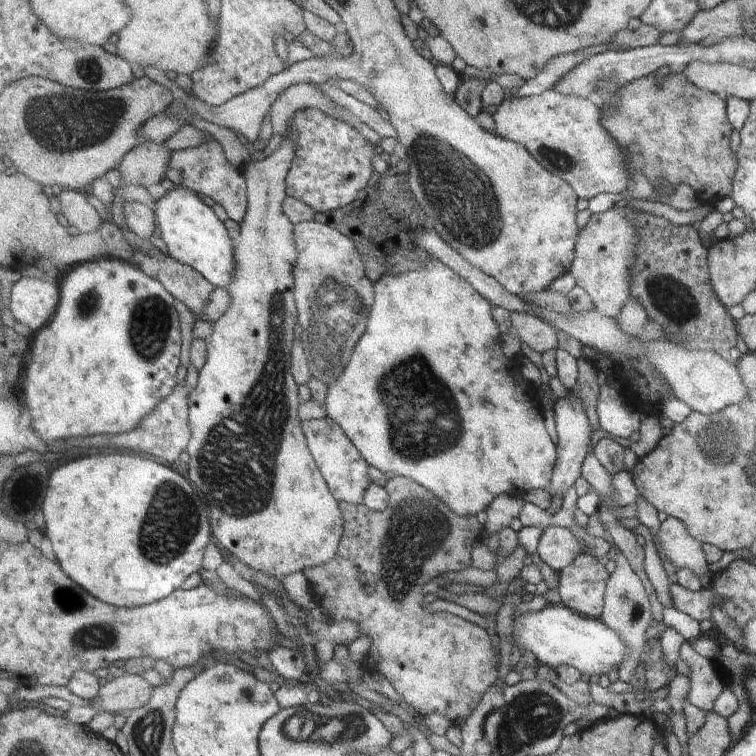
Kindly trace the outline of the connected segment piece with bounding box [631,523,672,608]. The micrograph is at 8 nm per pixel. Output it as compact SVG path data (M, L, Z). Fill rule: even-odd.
M643 524L631 530L633 534L640 534L643 536L645 544L643 546L645 552L644 565L646 566L647 576L651 579L654 587L657 589L659 600L665 608L671 608L672 602L668 593L668 586L670 585L667 573L663 570L661 558L659 558L658 550L652 541L650 530Z

